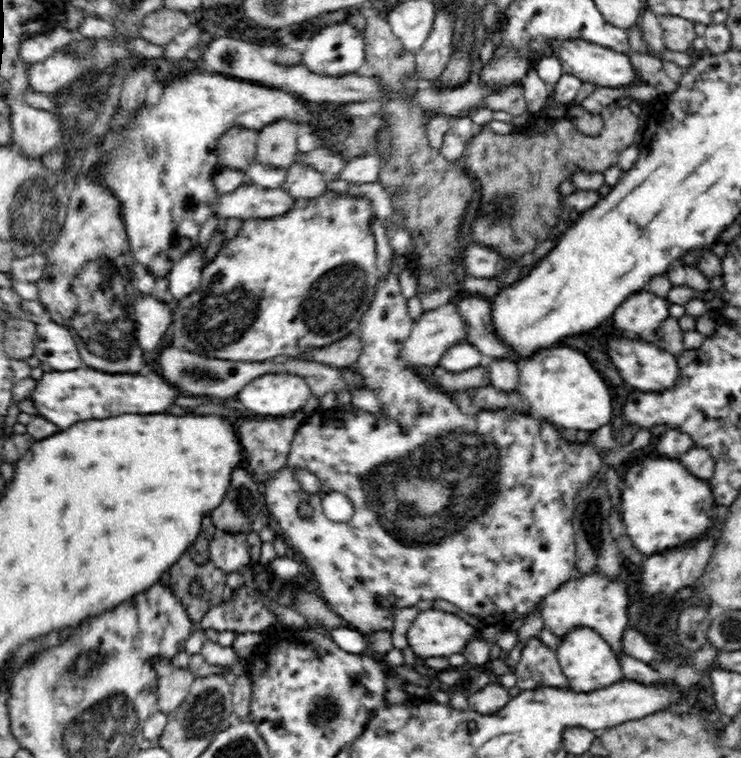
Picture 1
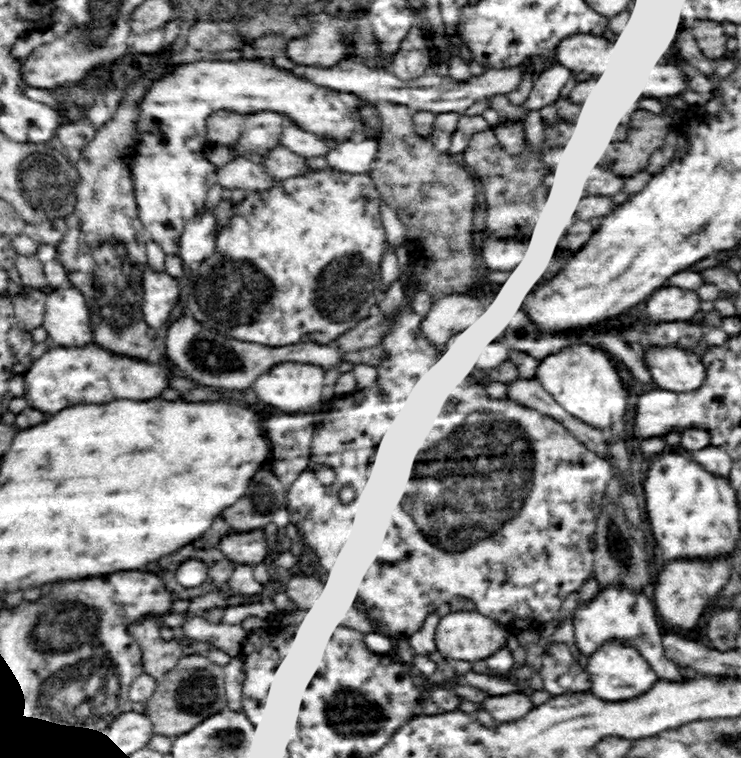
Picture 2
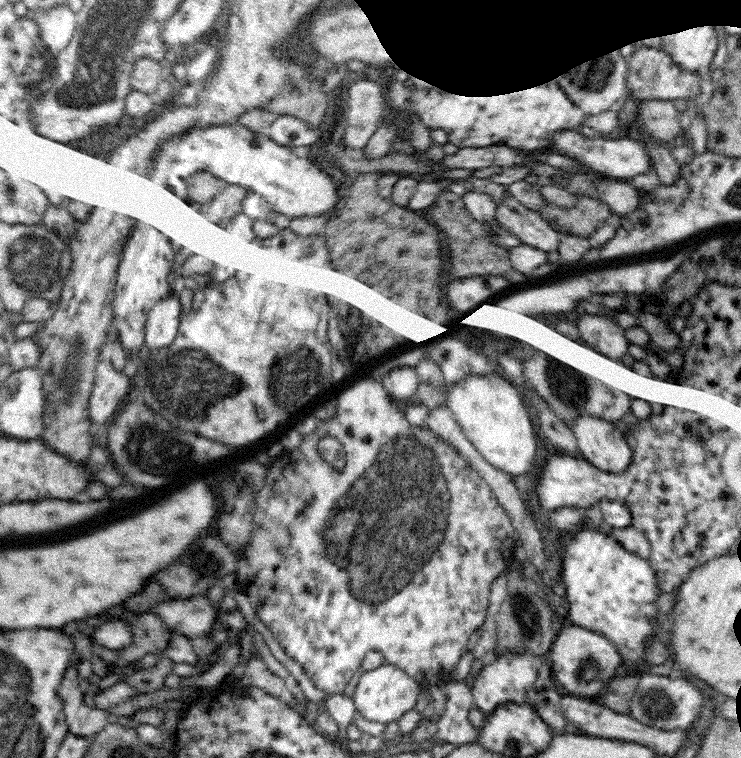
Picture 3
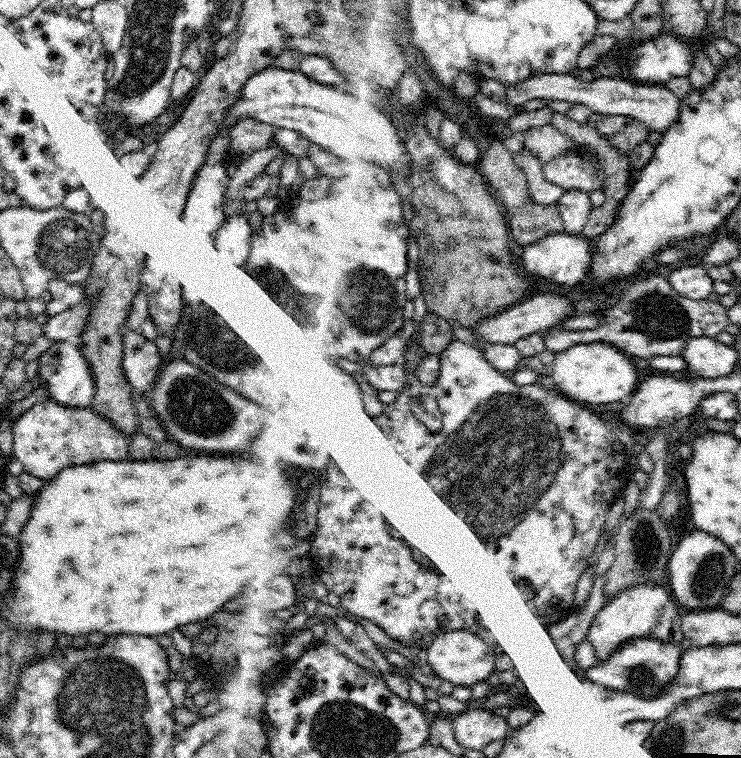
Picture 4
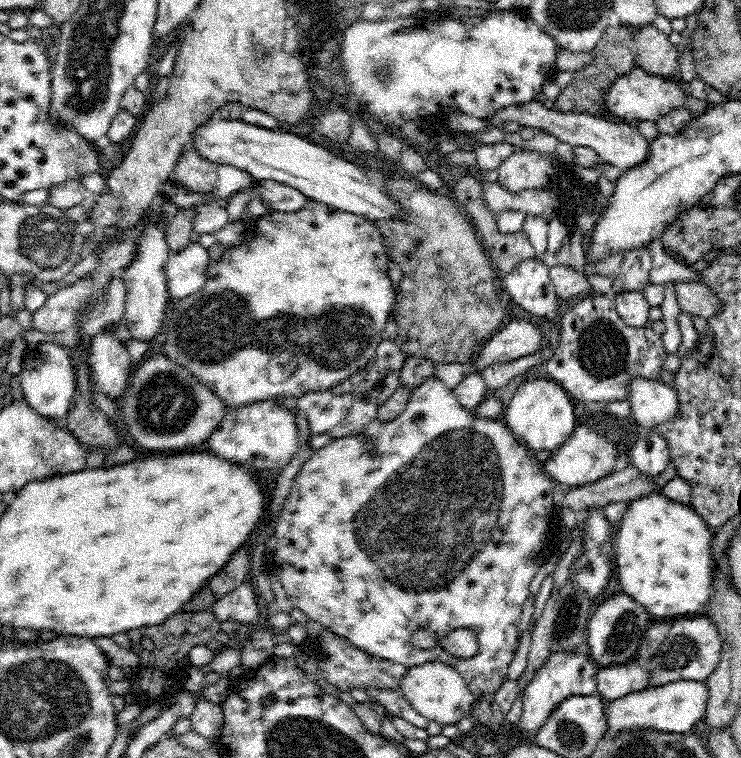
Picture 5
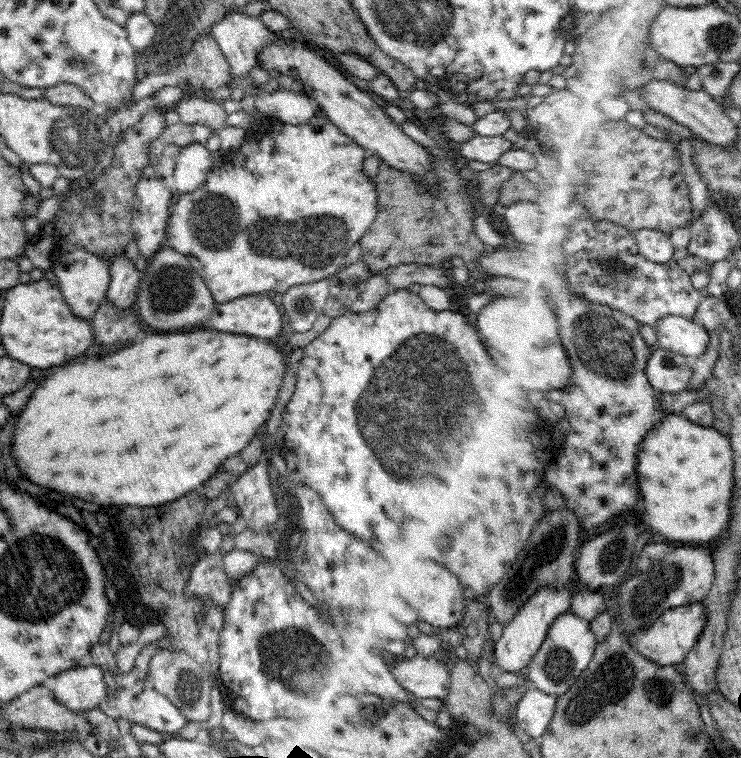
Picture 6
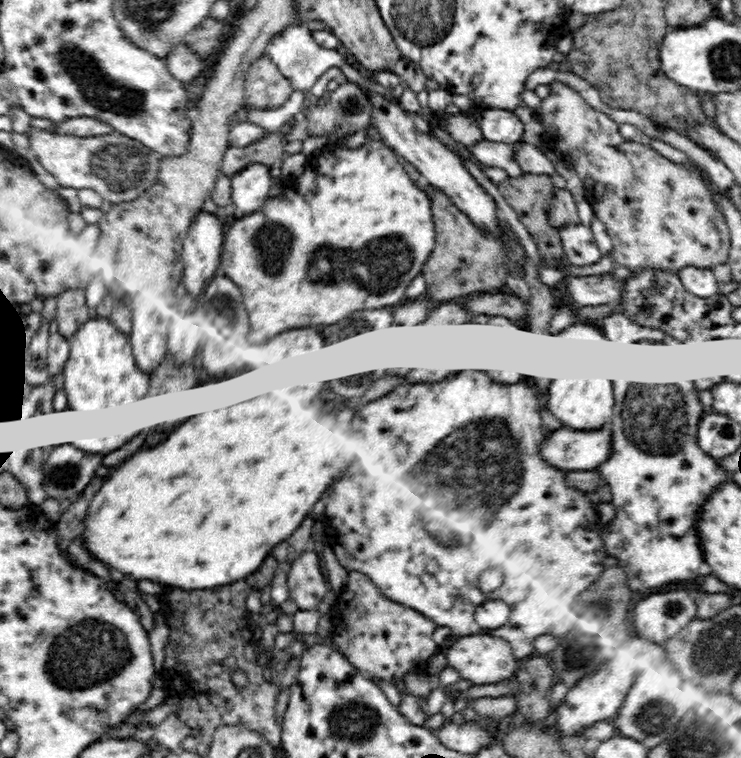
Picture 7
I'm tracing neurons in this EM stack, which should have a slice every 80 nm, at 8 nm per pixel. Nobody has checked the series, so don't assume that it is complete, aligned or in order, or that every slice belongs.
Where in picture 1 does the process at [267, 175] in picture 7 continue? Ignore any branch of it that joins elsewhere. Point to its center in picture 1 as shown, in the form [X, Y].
[186, 277]

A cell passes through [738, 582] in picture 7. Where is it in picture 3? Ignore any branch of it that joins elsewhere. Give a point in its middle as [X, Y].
[611, 590]

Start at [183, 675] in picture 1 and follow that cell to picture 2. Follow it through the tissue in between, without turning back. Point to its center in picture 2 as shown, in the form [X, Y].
[159, 658]

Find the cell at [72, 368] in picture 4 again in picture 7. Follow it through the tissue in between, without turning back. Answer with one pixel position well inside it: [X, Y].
[153, 315]

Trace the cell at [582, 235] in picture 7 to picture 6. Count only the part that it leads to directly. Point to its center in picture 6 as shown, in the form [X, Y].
[535, 229]

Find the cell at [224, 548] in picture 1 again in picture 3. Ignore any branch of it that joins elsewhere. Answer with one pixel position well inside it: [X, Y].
[188, 618]

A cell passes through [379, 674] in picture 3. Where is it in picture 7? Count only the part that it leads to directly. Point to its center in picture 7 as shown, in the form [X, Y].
[482, 659]

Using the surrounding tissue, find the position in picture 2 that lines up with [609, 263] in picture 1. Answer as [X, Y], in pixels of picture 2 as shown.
[634, 263]

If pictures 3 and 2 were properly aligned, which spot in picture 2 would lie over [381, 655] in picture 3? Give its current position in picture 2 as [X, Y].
[468, 602]

